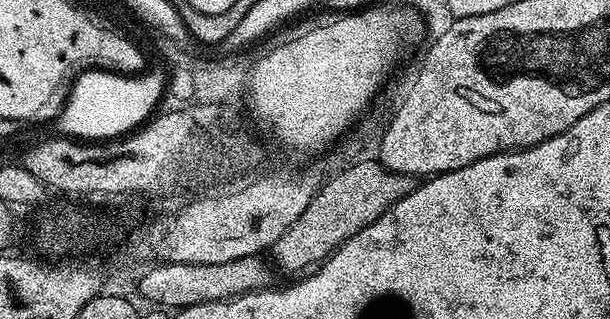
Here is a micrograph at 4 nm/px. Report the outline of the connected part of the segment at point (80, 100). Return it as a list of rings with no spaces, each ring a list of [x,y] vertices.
[[[104,68],[84,71],[71,83],[70,89],[67,91],[67,94],[69,93],[68,103],[65,104],[64,111],[60,114],[60,126],[64,129],[61,131],[77,140],[115,140],[121,136],[127,136],[133,130],[143,126],[145,122],[149,121],[153,111],[159,107],[161,99],[165,97],[165,75],[163,73],[160,75],[156,70],[150,70],[131,76],[113,74]]]

